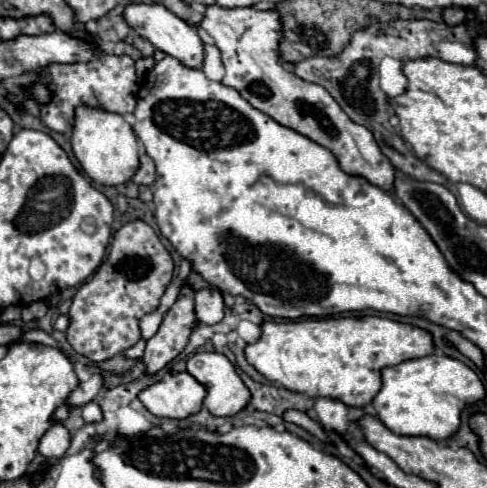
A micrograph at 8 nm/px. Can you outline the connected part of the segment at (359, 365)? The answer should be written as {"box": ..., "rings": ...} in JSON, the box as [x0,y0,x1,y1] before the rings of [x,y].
{"box":[245,316,433,408],"rings":[[[345,316],[345,318],[323,318],[323,320],[303,320],[303,322],[263,322],[261,338],[245,348],[247,360],[263,374],[267,380],[293,390],[303,392],[311,398],[327,396],[343,400],[349,406],[363,408],[371,404],[381,388],[381,370],[387,366],[401,364],[411,358],[423,358],[433,354],[433,336],[411,324],[395,322],[381,316]]]}

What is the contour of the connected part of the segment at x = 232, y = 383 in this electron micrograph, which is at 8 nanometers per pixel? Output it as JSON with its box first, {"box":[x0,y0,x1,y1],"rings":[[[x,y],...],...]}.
{"box":[187,352,251,416],"rings":[[[197,352],[187,360],[187,372],[205,386],[207,396],[203,400],[203,406],[213,414],[213,416],[233,416],[235,412],[243,410],[251,398],[249,388],[243,384],[241,376],[237,374],[235,366],[227,360],[225,354],[221,352]]]}

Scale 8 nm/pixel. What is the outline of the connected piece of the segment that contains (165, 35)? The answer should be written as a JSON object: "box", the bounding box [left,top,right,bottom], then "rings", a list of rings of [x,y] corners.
{"box":[125,4,205,70],"rings":[[[131,4],[125,8],[125,20],[127,24],[145,40],[149,40],[157,50],[177,58],[181,64],[187,68],[201,70],[203,68],[203,58],[205,58],[205,44],[201,36],[195,32],[193,26],[189,26],[185,20],[169,12],[163,4]]]}

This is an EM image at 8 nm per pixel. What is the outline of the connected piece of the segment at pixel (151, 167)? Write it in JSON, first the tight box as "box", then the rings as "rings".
{"box":[133,152,155,186],"rings":[[[141,152],[139,154],[139,168],[137,168],[135,176],[133,176],[133,182],[139,184],[139,186],[141,184],[149,186],[149,184],[153,184],[153,180],[155,180],[155,164],[145,152]]]}

